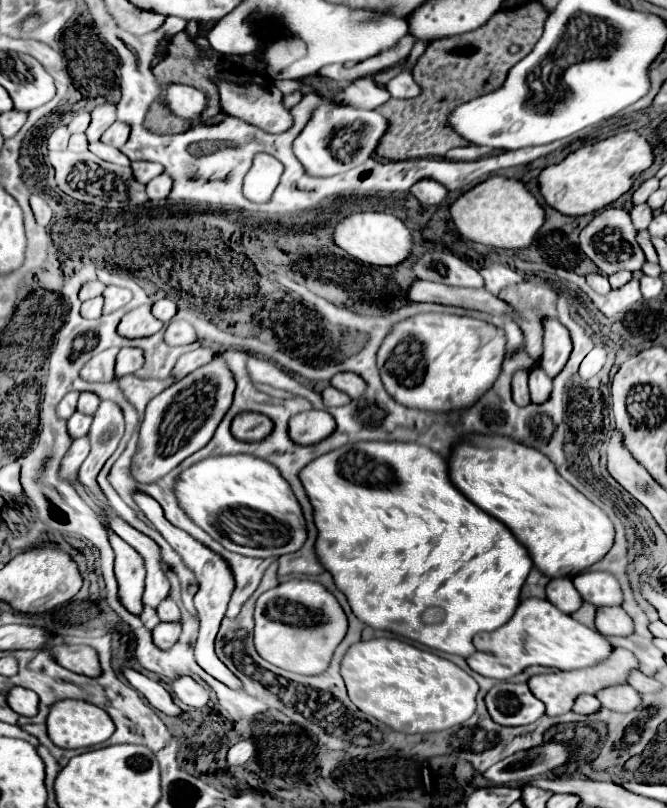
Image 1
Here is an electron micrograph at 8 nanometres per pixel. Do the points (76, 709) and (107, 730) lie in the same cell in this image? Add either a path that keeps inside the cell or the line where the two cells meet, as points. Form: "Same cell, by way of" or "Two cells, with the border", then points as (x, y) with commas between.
Same cell, by way of (89, 723)

